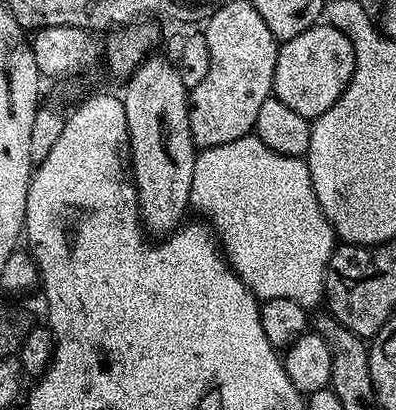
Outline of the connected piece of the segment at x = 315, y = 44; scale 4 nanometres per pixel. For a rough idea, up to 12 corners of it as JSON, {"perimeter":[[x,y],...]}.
{"perimeter":[[322,21],[278,46],[272,98],[312,121],[354,73]]}

